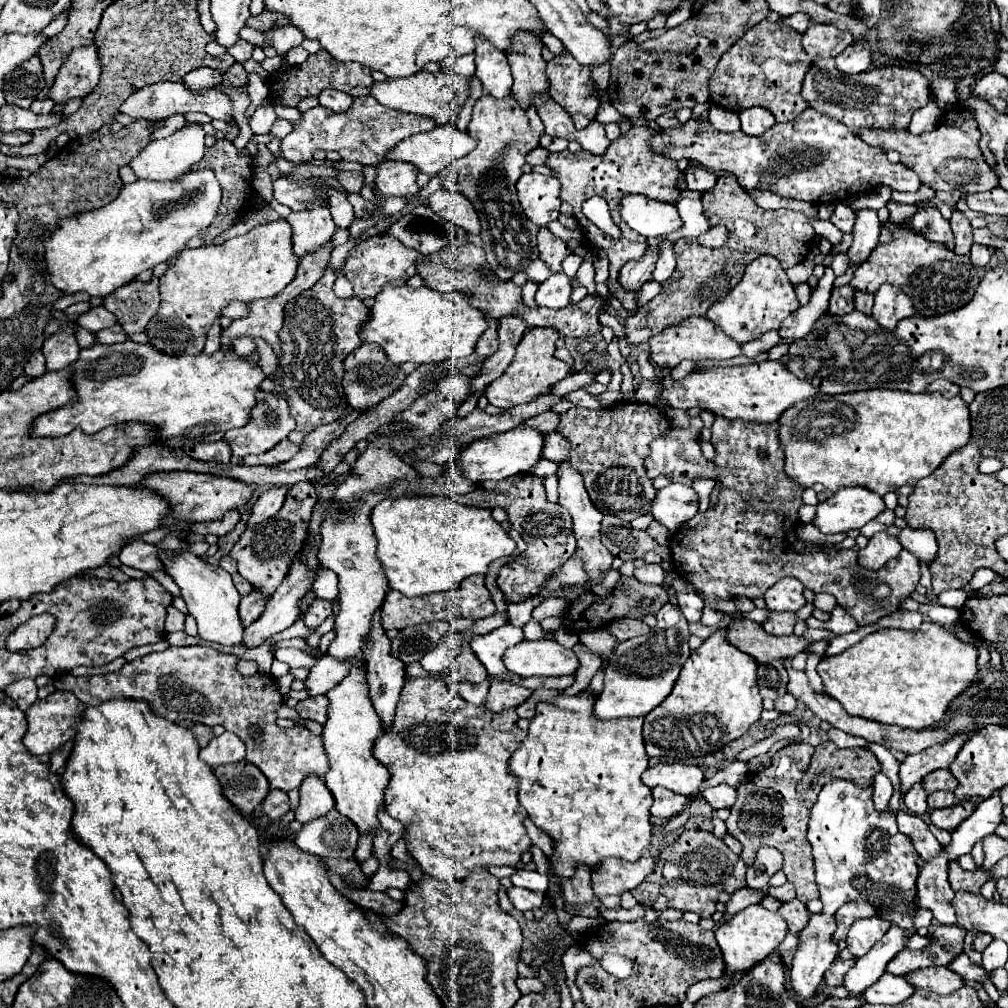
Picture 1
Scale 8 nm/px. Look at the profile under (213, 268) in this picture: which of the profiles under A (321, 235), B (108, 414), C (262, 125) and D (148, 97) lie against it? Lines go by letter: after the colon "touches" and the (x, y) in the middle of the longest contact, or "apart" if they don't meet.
A: touches (291, 239)
B: touches (173, 353)
C: apart
D: apart

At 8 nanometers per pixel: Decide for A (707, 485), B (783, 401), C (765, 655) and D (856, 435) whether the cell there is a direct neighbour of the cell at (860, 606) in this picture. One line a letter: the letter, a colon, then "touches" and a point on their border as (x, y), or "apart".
A: touches (703, 478)
B: touches (744, 420)
C: touches (722, 620)
D: touches (784, 459)

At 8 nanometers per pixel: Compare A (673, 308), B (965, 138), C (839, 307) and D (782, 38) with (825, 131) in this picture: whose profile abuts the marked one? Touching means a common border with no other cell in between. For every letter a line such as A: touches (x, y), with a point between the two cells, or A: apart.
A: touches (736, 179)
B: touches (913, 170)
C: apart
D: touches (794, 118)

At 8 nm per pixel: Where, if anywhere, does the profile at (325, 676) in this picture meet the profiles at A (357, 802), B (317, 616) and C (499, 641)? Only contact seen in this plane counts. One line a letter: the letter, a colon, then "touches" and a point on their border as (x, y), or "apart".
A: touches (343, 679)
B: apart
C: apart

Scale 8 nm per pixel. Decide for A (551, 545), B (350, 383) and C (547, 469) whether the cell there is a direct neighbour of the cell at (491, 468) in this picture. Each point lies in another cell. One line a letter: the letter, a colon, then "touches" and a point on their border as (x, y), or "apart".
A: touches (504, 478)
B: apart
C: touches (534, 464)

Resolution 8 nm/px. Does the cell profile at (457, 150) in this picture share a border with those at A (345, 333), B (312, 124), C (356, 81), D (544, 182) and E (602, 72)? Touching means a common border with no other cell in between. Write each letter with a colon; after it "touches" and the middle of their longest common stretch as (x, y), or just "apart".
A: apart
B: touches (407, 137)
C: apart
D: apart
E: apart

